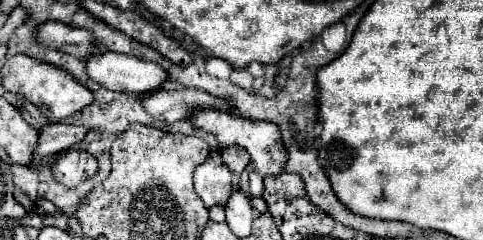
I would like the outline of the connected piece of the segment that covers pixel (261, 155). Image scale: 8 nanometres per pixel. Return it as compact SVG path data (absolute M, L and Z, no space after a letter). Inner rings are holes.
M202 111L202 113L194 115L190 121L198 129L204 129L204 131L216 135L222 147L228 147L228 145L244 147L250 153L252 163L254 163L254 169L258 173L262 173L262 175L280 175L282 173L282 169L286 165L286 155L288 153L286 153L286 147L282 143L282 135L280 135L280 129L276 127L276 123L242 119L242 117L224 113L224 111Z

